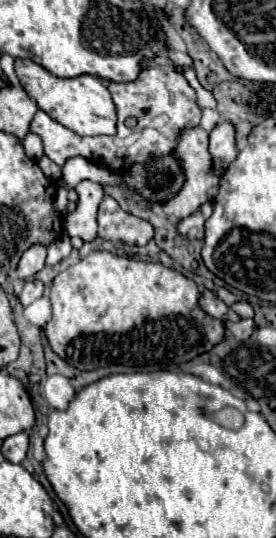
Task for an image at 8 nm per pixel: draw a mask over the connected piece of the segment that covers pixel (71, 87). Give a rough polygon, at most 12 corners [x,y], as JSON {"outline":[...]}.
{"outline":[[16,58],[38,108],[80,136],[116,134],[116,106],[96,76],[58,78]]}

